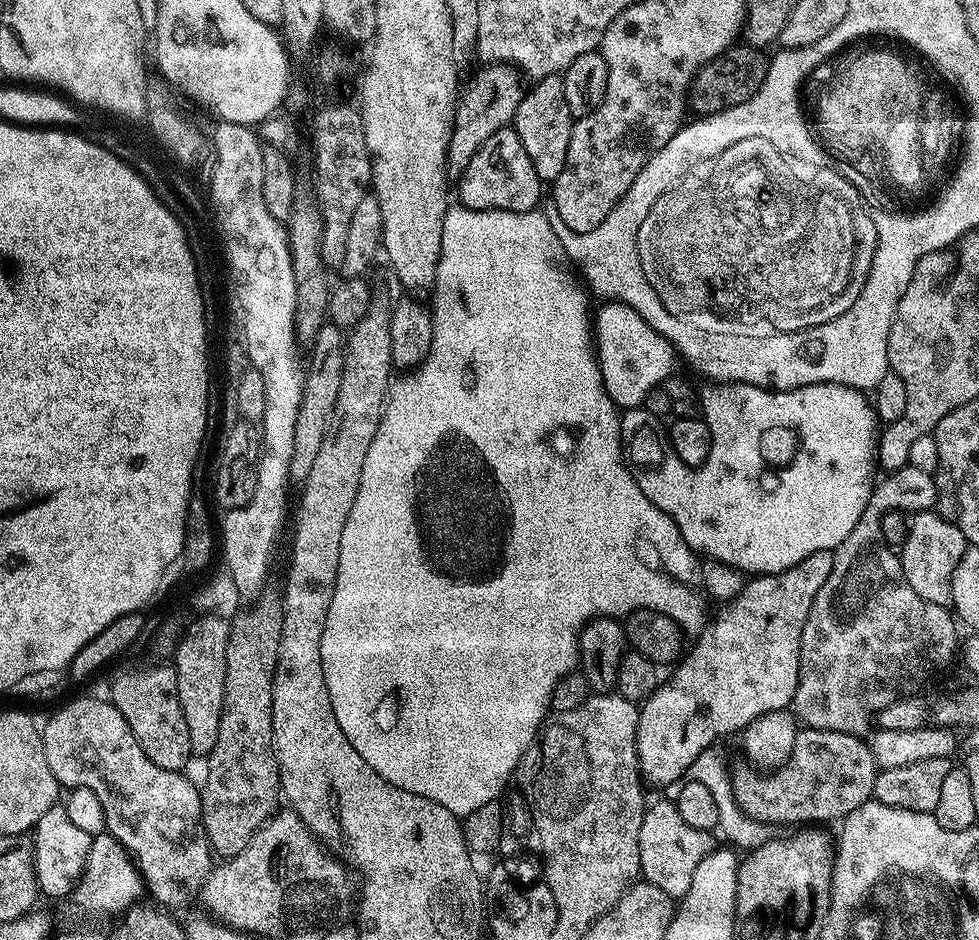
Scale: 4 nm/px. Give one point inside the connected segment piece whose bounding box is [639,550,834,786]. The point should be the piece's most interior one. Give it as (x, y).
(745, 664)

